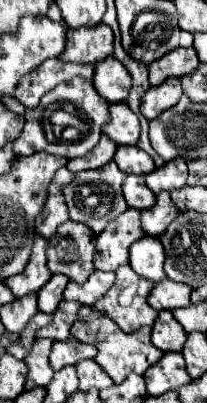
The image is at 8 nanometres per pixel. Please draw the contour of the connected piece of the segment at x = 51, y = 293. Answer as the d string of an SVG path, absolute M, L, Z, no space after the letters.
M53 274L53 278L37 292L39 298L39 310L53 314L57 310L57 304L63 300L63 290L67 286L69 278L63 274Z

